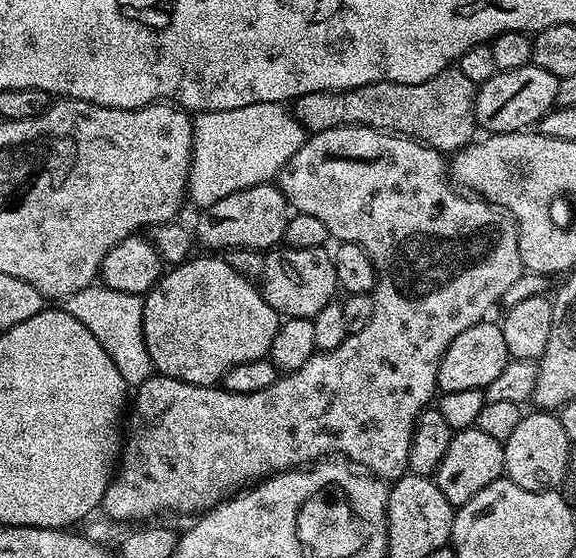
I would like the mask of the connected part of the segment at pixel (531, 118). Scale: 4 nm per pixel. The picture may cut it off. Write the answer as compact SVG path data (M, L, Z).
M532 64L511 68L491 76L491 80L477 86L475 116L477 125L489 134L520 134L536 127L543 116L557 106L559 78Z

